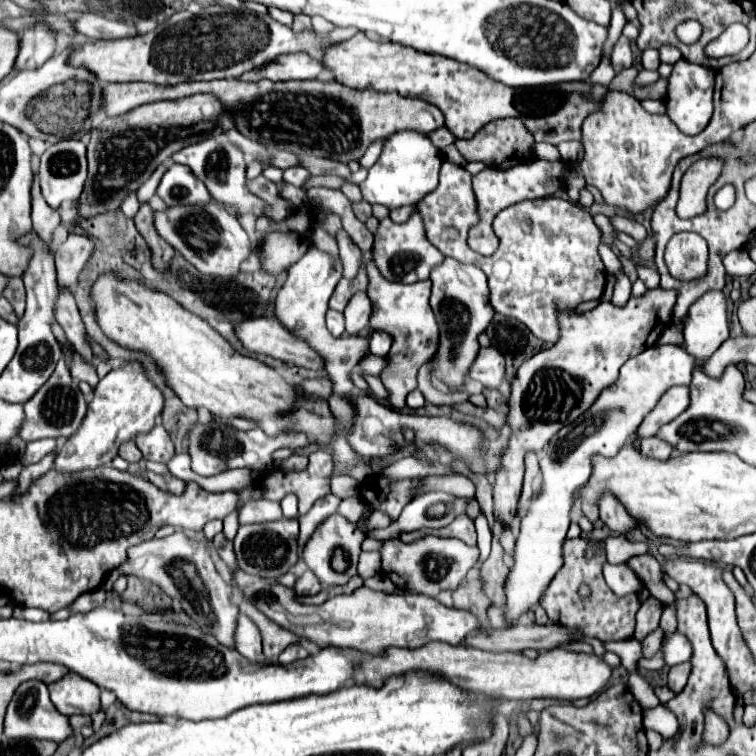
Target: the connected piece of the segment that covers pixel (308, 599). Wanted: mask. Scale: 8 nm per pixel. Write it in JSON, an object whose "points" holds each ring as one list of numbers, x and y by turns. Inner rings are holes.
{"points":[[326,588,322,592,318,592,316,596,298,596,296,600,300,600,302,604,322,604,324,600,328,600,328,598,336,596,336,594,340,594,340,588]]}

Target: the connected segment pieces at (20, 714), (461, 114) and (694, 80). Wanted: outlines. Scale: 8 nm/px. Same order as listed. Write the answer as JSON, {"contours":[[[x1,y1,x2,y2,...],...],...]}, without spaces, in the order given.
{"contours":[[[28,680,24,684,20,684,20,688,16,688,6,718,4,718,4,734,8,738,42,738,42,740,54,740,54,742,62,742,64,738,68,738,72,734,70,726,68,726,68,716,60,714,54,704,50,702,48,696,48,688,44,686,44,682,40,680]],[[358,32,354,38,340,42,324,52,324,64,336,74,336,82,350,86,350,88,376,88,378,92,392,92,396,90,400,96,420,98,434,106,438,106,446,116,446,126,456,138,472,138,484,124,492,120,502,118,520,118,522,124,528,128,528,132,534,136,534,142,548,142,548,144,560,144,570,140,582,140,582,122,592,114,598,112,602,106,604,96,610,92,608,86,594,84,590,80,582,82,562,82,562,84,550,84,550,86,538,86,538,88,510,88,504,84,496,84,488,80,480,70,460,64,450,58,432,56,418,52,414,48,408,48,404,44,396,42,376,42,370,40,366,34]],[[684,58,674,64,674,70,668,78,668,94,664,102,668,108,670,120,680,128,680,132,700,134,708,126,714,112,712,92,714,92,714,70,700,64,692,64]]]}

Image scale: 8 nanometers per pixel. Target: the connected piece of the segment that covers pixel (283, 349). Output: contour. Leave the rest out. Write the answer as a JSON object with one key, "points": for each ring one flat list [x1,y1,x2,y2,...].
{"points":[[256,318,236,324,236,334,246,350,266,354,276,360,304,366,310,370,324,370,324,360,306,340,298,340,294,332,288,332,276,318]]}

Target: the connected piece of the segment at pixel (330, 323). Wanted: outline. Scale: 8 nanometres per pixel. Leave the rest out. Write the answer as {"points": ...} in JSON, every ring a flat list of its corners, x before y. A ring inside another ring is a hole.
{"points":[[328,310,326,312,326,326,332,336,336,336,336,338,342,336,344,334,344,316,336,310]]}

